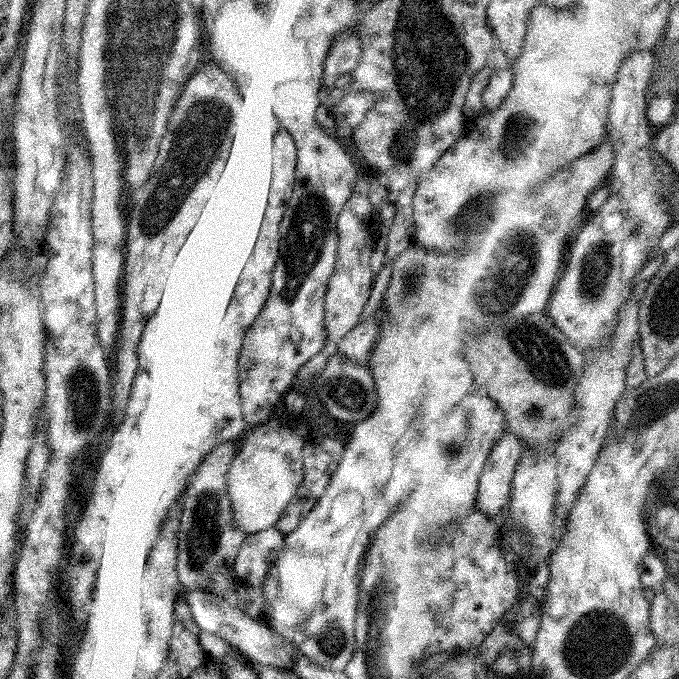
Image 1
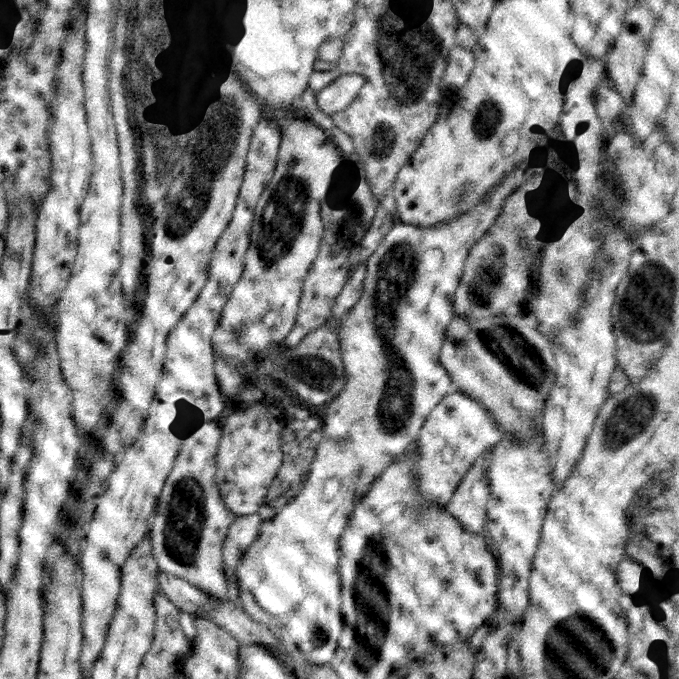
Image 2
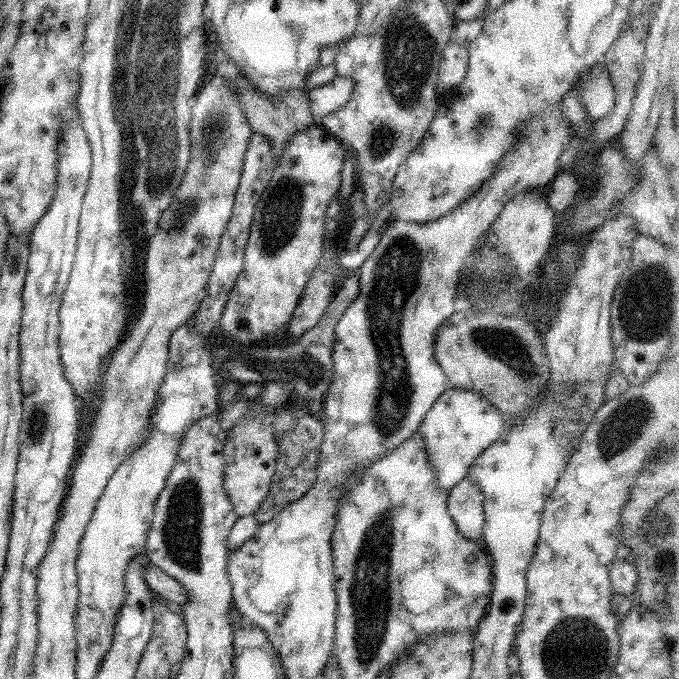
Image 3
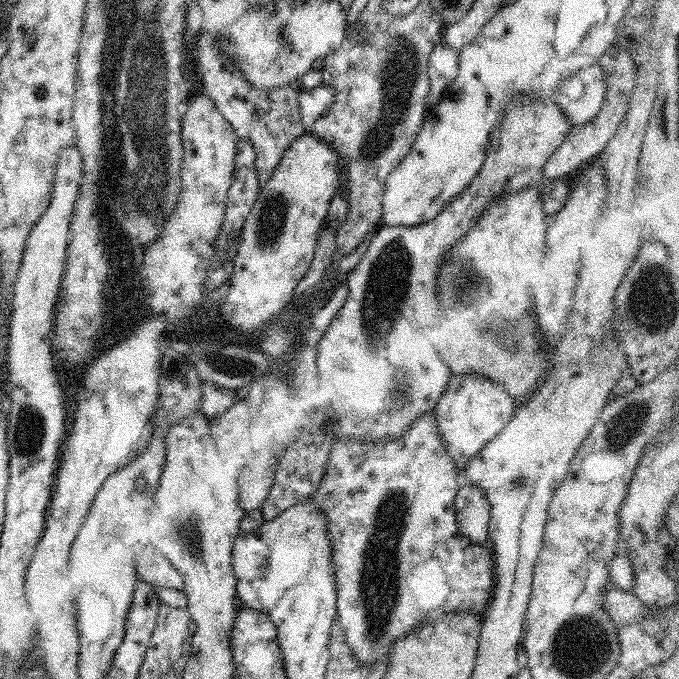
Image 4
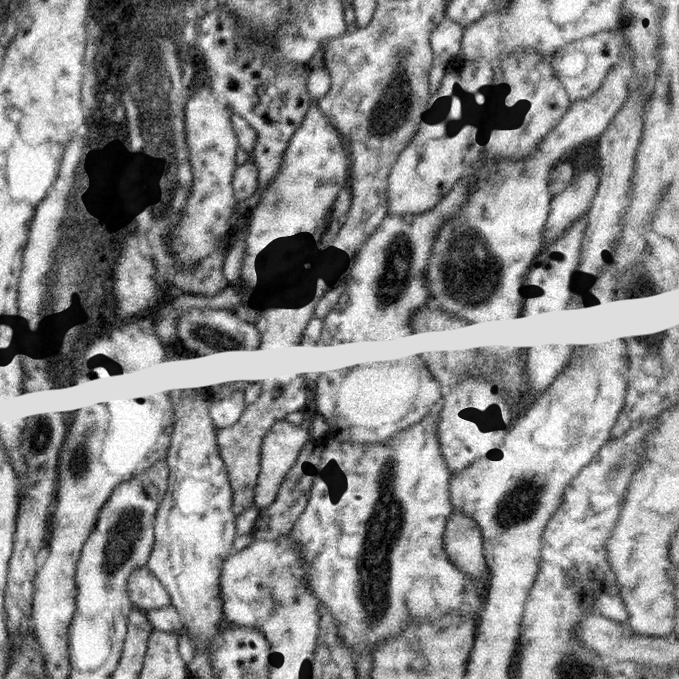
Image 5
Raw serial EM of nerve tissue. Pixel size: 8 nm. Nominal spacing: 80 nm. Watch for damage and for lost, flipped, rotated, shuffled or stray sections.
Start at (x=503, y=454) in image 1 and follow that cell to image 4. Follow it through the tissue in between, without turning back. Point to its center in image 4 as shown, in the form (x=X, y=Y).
(x=472, y=508)

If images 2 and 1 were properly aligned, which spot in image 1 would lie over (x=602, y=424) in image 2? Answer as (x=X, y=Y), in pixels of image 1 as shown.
(x=616, y=417)

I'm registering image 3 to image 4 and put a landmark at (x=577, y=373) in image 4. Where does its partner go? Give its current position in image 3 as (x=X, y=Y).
(x=569, y=379)

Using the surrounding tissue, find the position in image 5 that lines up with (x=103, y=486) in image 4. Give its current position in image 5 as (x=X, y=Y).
(x=113, y=492)

